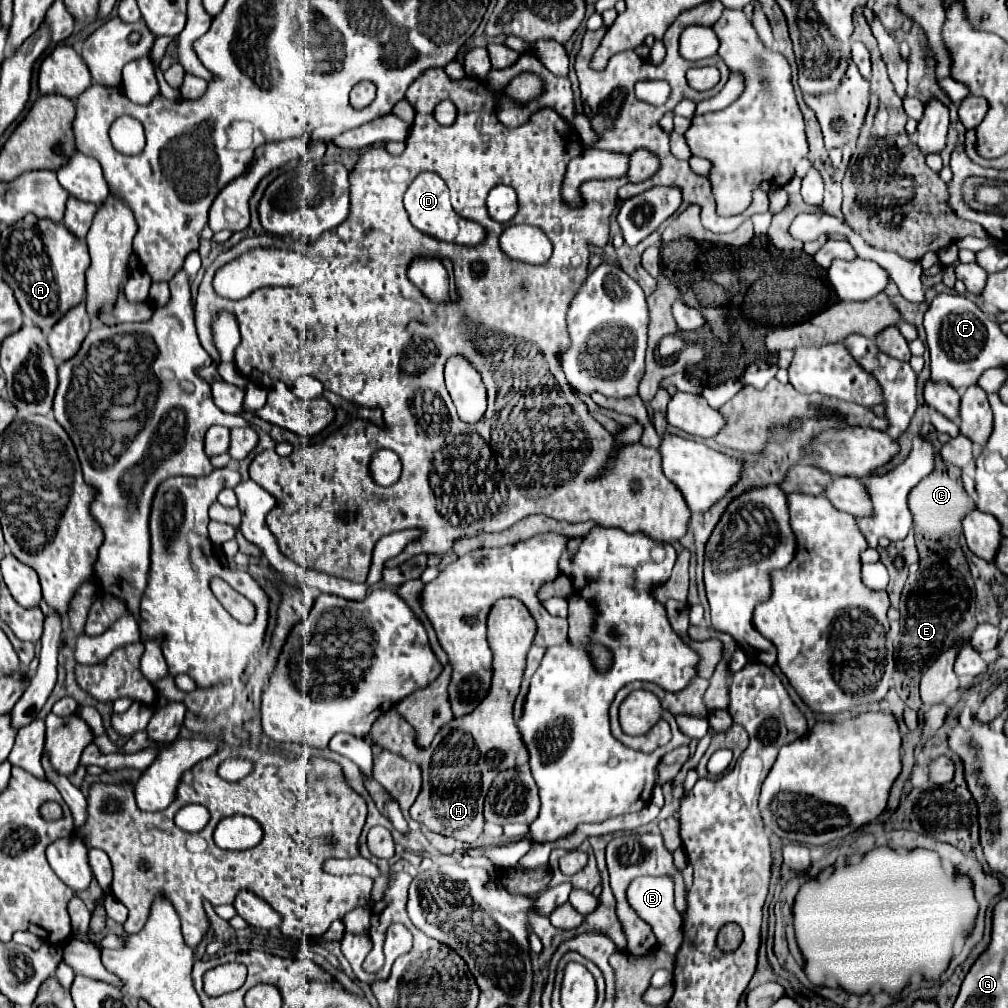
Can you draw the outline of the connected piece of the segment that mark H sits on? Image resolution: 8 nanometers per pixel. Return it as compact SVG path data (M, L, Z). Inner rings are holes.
M509 597L509 599L499 599L493 603L493 607L487 615L487 641L489 641L489 649L493 653L493 681L491 681L489 693L483 697L481 705L477 705L477 709L473 709L473 713L467 713L465 717L457 717L449 725L443 725L439 729L439 733L435 735L433 743L429 745L429 749L423 749L417 745L415 729L409 723L405 723L403 717L397 717L393 711L387 711L385 715L381 715L373 723L369 737L367 737L367 743L371 747L379 745L385 751L401 753L403 757L417 761L417 765L421 767L423 787L421 787L417 801L411 807L411 817L415 821L419 821L421 825L429 827L431 831L453 837L453 839L461 837L461 841L473 843L481 835L483 801L485 801L485 795L487 795L487 789L489 789L493 777L503 769L511 769L515 765L523 765L529 761L527 749L525 749L521 735L519 735L515 721L513 721L513 701L515 701L519 685L521 685L521 675L525 669L525 657L527 657L527 651L531 647L533 635L535 635L535 621L519 599ZM475 733L483 733L483 745L479 743L479 739L475 739Z

